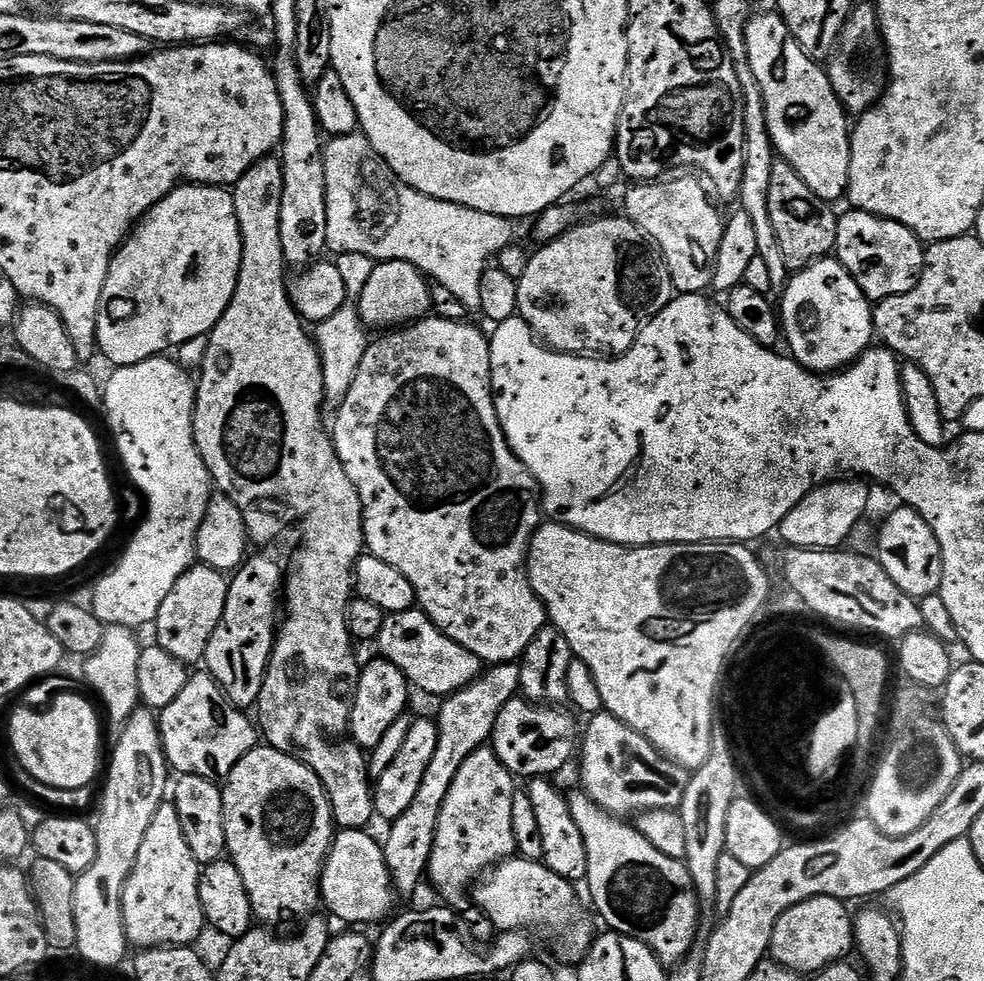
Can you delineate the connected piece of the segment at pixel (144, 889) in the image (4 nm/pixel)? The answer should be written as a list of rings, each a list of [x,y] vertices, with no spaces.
[[[175,803],[160,804],[122,890],[122,918],[129,945],[141,949],[197,943],[195,940],[206,932],[202,902],[198,898],[201,871],[201,864],[190,854],[186,834],[182,834]]]

